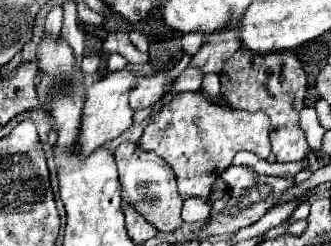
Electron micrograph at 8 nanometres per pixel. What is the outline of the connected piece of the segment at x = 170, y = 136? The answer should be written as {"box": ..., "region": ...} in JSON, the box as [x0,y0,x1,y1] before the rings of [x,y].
{"box":[138,92,271,224],"region":[[[182,92],[154,114],[154,118],[144,128],[138,144],[146,152],[156,152],[172,166],[178,182],[178,192],[184,200],[188,198],[184,202],[182,218],[184,222],[192,224],[204,222],[210,216],[212,204],[206,200],[210,188],[214,180],[232,164],[232,158],[240,150],[250,150],[260,158],[268,158],[268,154],[271,154],[268,128],[270,120],[264,112],[252,114],[234,110],[228,106],[212,104],[202,92]]]}

